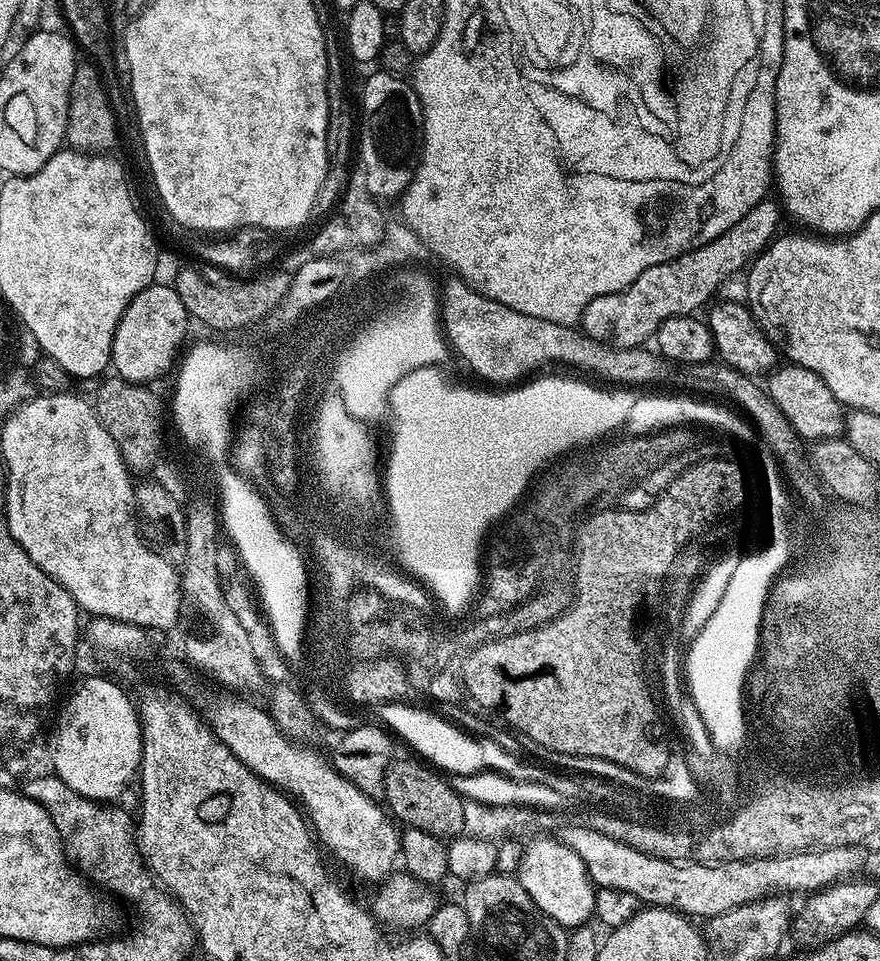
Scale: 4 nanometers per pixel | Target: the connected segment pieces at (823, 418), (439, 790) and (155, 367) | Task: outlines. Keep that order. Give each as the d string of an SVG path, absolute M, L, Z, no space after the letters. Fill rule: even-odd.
M791 362L785 365L785 368L777 367L767 377L769 380L768 384L766 383L766 391L768 397L778 406L778 410L786 414L795 435L801 441L808 440L807 442L835 440L843 437L846 409L838 398L834 398L830 386L826 386L826 382L822 382L822 378L814 374L814 370L806 370Z
M396 758L388 767L382 797L387 811L401 825L409 828L426 830L426 834L434 834L441 838L459 837L463 833L463 806L465 801L436 768L421 762L419 759L413 759L400 760L400 758Z
M153 282L132 299L116 327L111 367L115 375L130 383L151 385L151 380L173 371L181 355L180 343L188 332L190 317L171 283ZM173 363L173 364L172 364Z

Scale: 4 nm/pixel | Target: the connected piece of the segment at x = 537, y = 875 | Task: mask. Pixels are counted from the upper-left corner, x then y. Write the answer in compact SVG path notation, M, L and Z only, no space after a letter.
M536 838L525 847L524 857L520 863L518 879L520 885L530 894L530 898L554 922L566 930L573 930L587 925L593 919L596 888L588 874L588 866L583 856L572 849L563 839Z

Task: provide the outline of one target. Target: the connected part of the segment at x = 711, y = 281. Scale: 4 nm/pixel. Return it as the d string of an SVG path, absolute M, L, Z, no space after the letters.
M775 199L760 200L758 206L754 206L754 210L742 218L742 222L734 222L730 230L706 242L706 246L698 246L677 260L658 262L658 266L642 270L642 274L638 274L638 278L634 278L626 290L602 294L591 300L582 317L582 331L590 338L615 348L647 345L666 318L699 313L699 308L703 309L713 299L711 296L719 290L720 284L726 283L740 267L743 269L749 261L759 256L777 235L780 216L782 208Z

